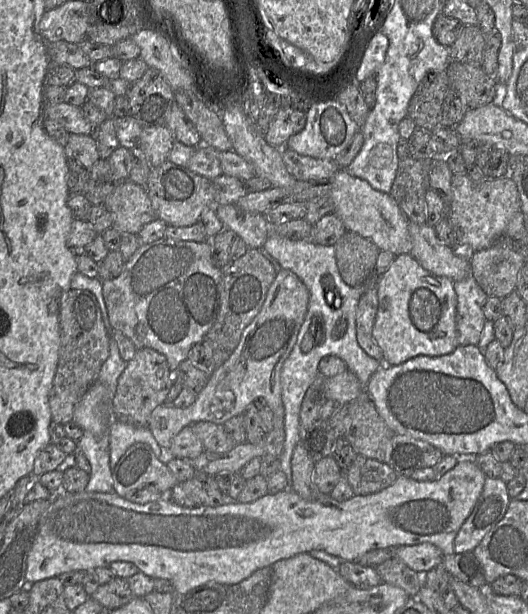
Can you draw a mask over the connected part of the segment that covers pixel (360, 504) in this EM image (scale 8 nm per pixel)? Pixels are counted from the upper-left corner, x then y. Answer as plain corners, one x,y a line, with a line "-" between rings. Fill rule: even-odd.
467,458
460,459
453,469
434,481
419,482
410,477
398,476
396,481
390,487
380,492
366,496
354,495
352,498
342,502
334,500
329,495
324,496
322,499
317,501
307,501
301,498
290,488
277,494
267,494
250,503
229,501
228,503
218,507
198,506
194,508
179,506
169,497
162,497
157,501
146,504
137,504
117,495
115,492
57,492
57,494
54,495
54,499
52,500
50,507
39,521
38,532
28,555
26,569
27,586
28,584
34,584
41,580
58,577
63,573
71,571
93,572
97,568
109,567
113,562
124,561
133,563
138,568
139,572
142,572
150,578
169,580
174,587
173,593
185,594
190,590
209,582
217,582
227,585
240,583
261,568
272,567
272,565
277,561
291,558
297,554
309,553
313,550
325,551
326,553
336,556
345,562
356,562
364,554
373,550
431,543
437,546
444,556
451,555
454,553
454,539
463,523
470,516
479,496
481,495
485,479
486,475
475,464
473,458

